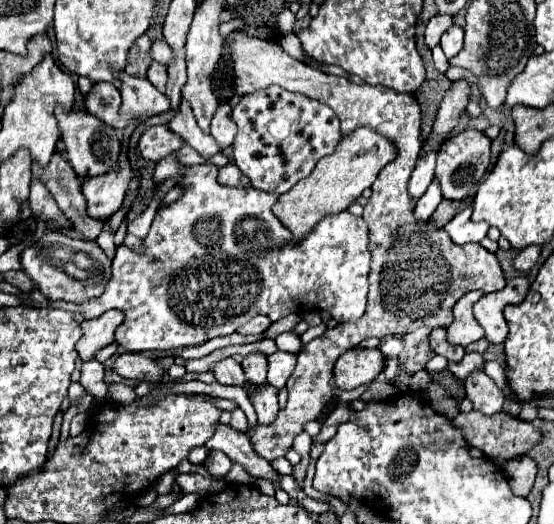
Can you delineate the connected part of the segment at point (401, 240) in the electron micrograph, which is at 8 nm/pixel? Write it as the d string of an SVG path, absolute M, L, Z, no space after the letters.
M232 32L228 40L232 48L238 96L278 84L286 90L306 94L308 98L320 100L330 106L342 122L342 134L350 134L358 126L370 126L398 146L396 160L382 168L372 186L372 196L364 206L362 218L368 222L370 228L368 248L372 254L370 292L364 316L338 324L336 328L330 328L324 336L308 342L298 354L294 374L288 378L286 408L280 410L274 424L258 424L254 428L248 428L246 432L250 442L254 444L254 450L262 458L272 462L292 448L294 436L304 430L304 424L308 420L316 420L324 404L332 398L332 368L344 352L354 348L364 338L384 338L390 334L402 336L420 326L448 326L454 320L454 304L466 292L496 292L506 286L506 278L496 254L488 252L484 246L456 246L444 230L436 230L430 222L420 224L414 220L414 202L406 190L408 178L420 154L418 102L412 94L400 94L384 86L354 84L348 78L324 74L288 56L280 44L250 38L244 32Z

